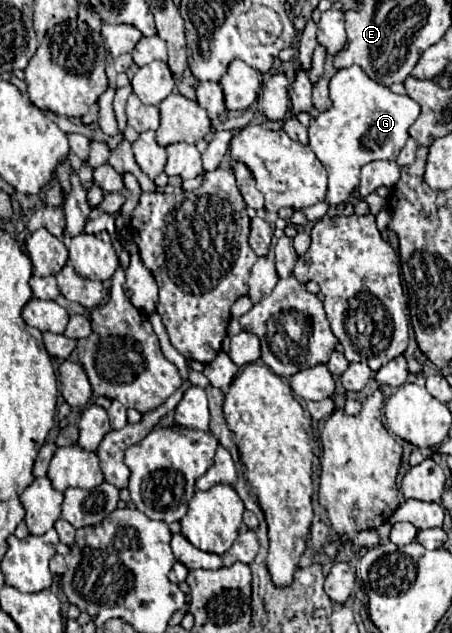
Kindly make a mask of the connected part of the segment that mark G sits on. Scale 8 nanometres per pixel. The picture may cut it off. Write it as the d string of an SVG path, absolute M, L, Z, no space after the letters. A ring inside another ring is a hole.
M359 66L337 70L329 80L333 108L321 112L309 126L309 148L327 170L329 184L325 202L335 208L351 196L359 184L359 170L373 160L395 160L409 138L409 126L419 116L419 104L409 96L393 94L387 86L373 82Z

